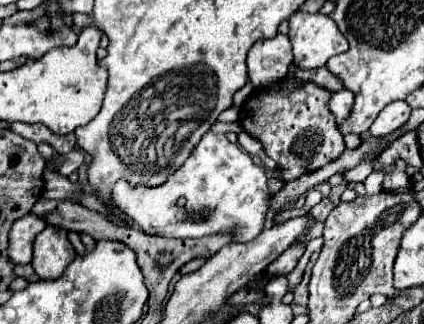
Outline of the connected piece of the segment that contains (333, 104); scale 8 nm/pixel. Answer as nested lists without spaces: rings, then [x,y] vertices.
[[[346,88],[340,90],[340,92],[336,92],[336,94],[332,96],[332,100],[330,100],[330,110],[332,110],[332,114],[336,116],[336,122],[338,122],[338,124],[348,118],[348,112],[352,112],[352,100],[354,100],[354,96],[352,96],[352,92],[348,92]]]

